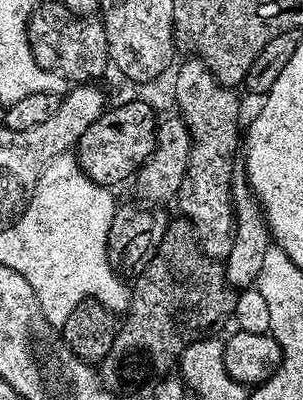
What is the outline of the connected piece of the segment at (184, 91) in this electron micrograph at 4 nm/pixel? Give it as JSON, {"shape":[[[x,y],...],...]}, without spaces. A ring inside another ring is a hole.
{"shape":[[[193,56],[187,57],[183,66],[177,67],[176,76],[176,110],[182,117],[192,136],[192,152],[188,156],[188,168],[184,172],[184,180],[178,189],[176,205],[187,222],[194,225],[194,235],[202,245],[202,250],[209,258],[225,260],[228,252],[232,252],[234,243],[234,205],[230,181],[234,175],[234,164],[240,154],[240,126],[238,130],[238,98],[229,86],[218,83],[218,77],[208,69],[202,61]]]}

